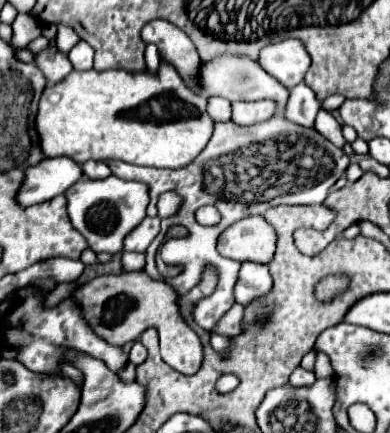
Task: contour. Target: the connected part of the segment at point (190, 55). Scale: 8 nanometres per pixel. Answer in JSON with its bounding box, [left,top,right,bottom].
[142,19,200,91]

